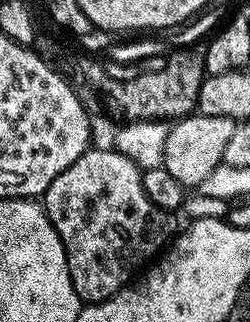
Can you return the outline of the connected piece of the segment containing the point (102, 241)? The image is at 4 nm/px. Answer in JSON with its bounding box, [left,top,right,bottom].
[45,148,170,303]

